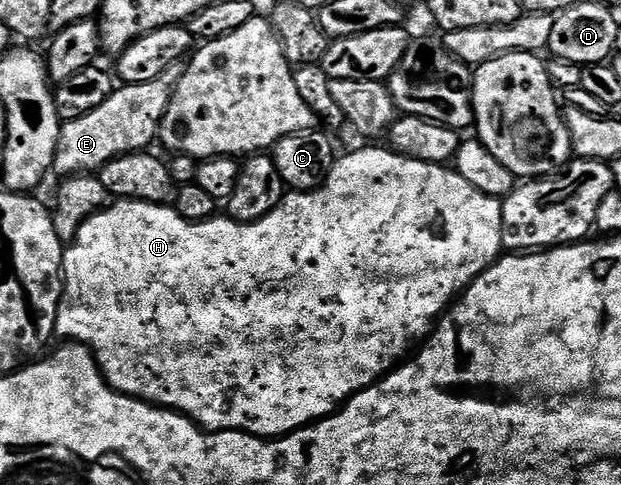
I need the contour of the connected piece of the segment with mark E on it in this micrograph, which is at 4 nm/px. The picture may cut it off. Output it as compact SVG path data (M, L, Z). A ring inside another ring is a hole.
M185 60L177 61L148 83L115 88L113 95L104 99L96 111L88 111L88 115L80 115L80 119L62 122L53 172L61 175L94 175L112 159L149 150L150 144L158 141L158 128L164 119L164 111L168 111L174 87L180 83L186 67Z

